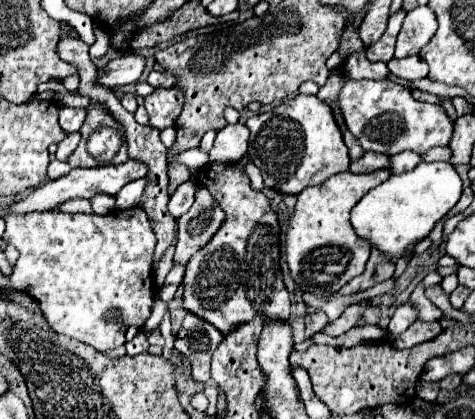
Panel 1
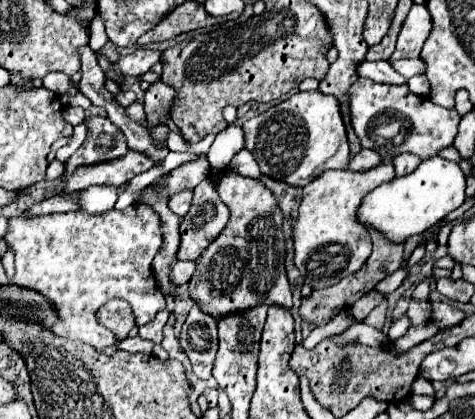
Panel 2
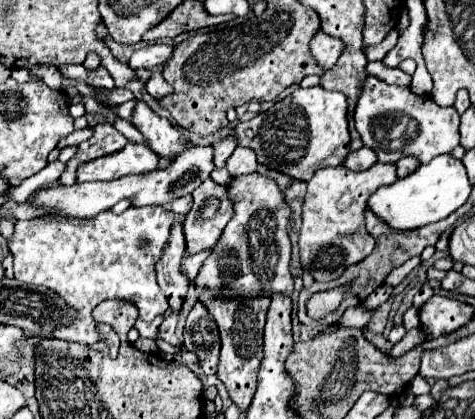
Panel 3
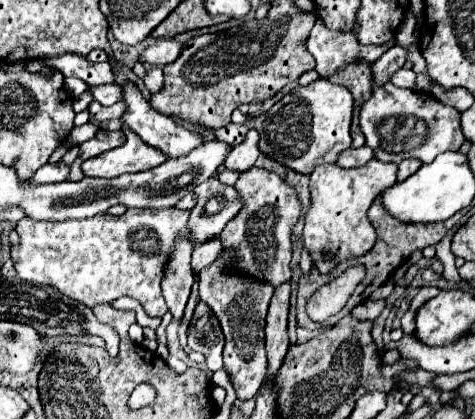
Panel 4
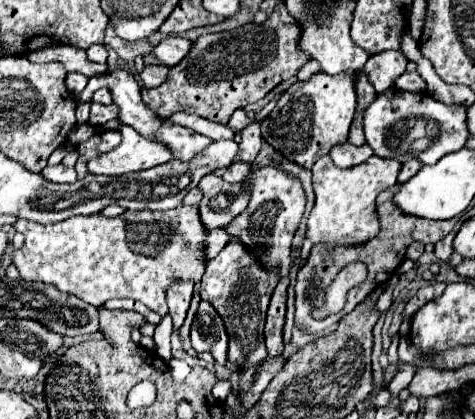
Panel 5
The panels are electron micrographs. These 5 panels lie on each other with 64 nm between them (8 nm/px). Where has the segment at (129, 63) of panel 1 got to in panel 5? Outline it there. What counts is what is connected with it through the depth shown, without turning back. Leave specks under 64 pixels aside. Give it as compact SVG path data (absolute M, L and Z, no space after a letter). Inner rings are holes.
M168 36L164 38L158 46L154 46L154 50L150 52L160 64L164 66L176 66L186 54L188 54L188 48L190 48L190 40L186 38L180 38L180 36Z

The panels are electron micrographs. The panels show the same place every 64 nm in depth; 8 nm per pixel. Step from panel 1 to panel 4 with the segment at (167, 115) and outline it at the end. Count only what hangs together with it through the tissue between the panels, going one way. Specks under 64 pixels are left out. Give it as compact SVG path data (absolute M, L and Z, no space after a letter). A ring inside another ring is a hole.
M150 68L148 74L146 74L146 78L144 78L144 84L146 84L146 88L148 88L152 94L160 92L160 90L164 88L164 76L162 76L162 70L160 70L160 68Z

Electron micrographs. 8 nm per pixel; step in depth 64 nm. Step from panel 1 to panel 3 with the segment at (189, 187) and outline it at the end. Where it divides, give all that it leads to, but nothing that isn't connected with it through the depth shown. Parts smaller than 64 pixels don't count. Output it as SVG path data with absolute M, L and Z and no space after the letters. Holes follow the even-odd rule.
M188 194L174 200L174 202L170 204L170 210L172 210L172 212L176 212L176 214L186 214L186 212L192 208L192 204L193 197L191 194Z

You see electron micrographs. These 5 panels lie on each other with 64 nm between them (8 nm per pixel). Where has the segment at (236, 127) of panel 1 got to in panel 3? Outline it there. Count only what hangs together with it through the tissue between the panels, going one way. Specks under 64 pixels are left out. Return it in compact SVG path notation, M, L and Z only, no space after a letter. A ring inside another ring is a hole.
M234 134L222 136L214 142L214 164L216 164L216 168L222 168L226 164L226 160L230 158L230 154L234 152L236 146L238 146L238 140Z

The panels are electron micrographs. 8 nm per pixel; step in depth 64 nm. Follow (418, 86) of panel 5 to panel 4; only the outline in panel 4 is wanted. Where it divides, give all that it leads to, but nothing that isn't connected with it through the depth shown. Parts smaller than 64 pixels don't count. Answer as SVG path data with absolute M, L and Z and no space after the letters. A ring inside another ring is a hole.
M402 68L400 72L390 76L390 82L398 88L412 88L414 90L414 86L416 86L414 80L416 80L416 74L412 70L406 70L406 68Z

